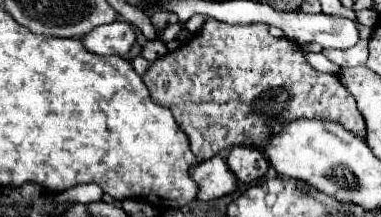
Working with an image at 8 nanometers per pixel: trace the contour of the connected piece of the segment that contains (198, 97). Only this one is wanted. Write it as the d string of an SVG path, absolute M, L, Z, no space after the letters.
M207 18L189 42L151 62L143 82L153 102L173 112L189 136L193 154L201 160L239 144L261 146L267 136L299 118L341 122L349 132L365 136L365 120L339 76L311 68L301 46L273 38L267 24L231 26Z

